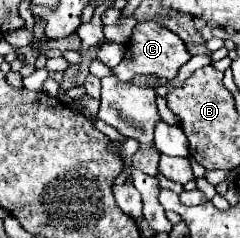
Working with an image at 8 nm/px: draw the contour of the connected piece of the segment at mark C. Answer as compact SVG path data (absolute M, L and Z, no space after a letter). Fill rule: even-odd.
M144 21L134 27L134 33L126 47L126 55L124 55L122 63L114 69L114 75L122 81L130 81L138 73L152 73L152 75L158 75L164 79L172 79L172 77L176 77L178 69L188 59L190 59L190 53L186 51L186 47L178 35L174 35L170 29L162 27L156 21Z

